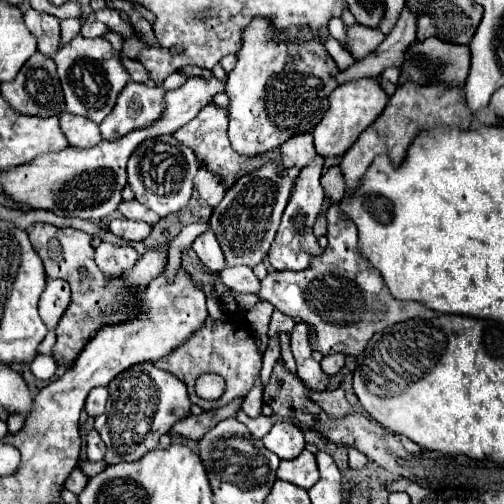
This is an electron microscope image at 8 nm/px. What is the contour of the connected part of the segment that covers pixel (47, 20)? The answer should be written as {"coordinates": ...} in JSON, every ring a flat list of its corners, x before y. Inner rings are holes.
{"coordinates":[[28,8,24,12,24,22,38,40,38,52,44,56,52,56,60,44,60,20,46,12]]}

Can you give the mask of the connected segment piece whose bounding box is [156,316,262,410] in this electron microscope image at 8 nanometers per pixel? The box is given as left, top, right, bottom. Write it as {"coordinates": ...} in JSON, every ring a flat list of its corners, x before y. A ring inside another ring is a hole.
{"coordinates":[[208,316,206,324,204,324,204,328,200,328,200,332,192,334,184,344,180,344,180,348,174,348,172,354,164,356,164,360,156,360,156,366,160,370,166,370,166,372,174,374,176,378,180,378,188,386,188,394,190,394,192,404,198,404,202,410,216,410,224,404,230,404,236,396,244,398,252,390,254,380,260,374,262,352,258,350,254,336,250,336,244,328,236,328,236,326,238,326,236,318,228,316,226,320,224,318,214,320,214,318],[208,372,214,372,214,374,218,374,226,380,224,396,220,400,214,400,214,402,202,400,194,392,196,380,202,374,208,374]]}

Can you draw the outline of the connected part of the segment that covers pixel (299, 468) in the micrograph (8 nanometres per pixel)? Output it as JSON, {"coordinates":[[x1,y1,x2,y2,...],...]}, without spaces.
{"coordinates":[[304,450,300,456,296,456,292,460,282,460,276,474,280,480,292,482,304,490,310,490,320,480,316,456,308,450]]}

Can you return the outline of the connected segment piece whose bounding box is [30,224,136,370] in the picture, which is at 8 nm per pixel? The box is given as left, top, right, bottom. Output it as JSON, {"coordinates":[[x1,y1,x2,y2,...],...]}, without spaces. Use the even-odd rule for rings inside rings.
{"coordinates":[[36,224,30,232,30,242,40,252,48,278,68,280,72,288,72,302,56,328,58,340,52,348,52,356,56,364,68,370,72,362,76,362,76,356,84,350,84,346,94,338,94,334,106,328,108,324,116,324,120,316,128,316,128,312,136,308,136,300,132,300,134,304,124,304,124,292,120,292,120,280,124,276,118,276,116,280,104,280,104,276,100,276,100,268,96,268,94,262,94,246,90,234,74,228],[100,312,108,312,108,324,96,324,96,316,100,316]]}

